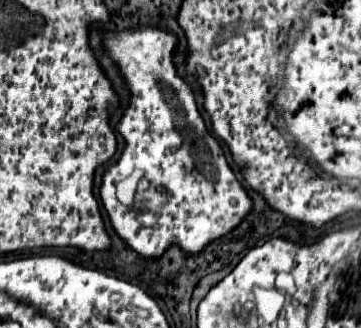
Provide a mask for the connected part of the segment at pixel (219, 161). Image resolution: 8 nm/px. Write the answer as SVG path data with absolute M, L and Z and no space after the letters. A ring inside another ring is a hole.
M136 27L122 31L100 29L100 33L104 49L118 65L130 93L128 107L124 109L122 119L116 123L116 129L124 137L126 145L116 165L104 171L104 179L100 185L100 199L108 213L112 229L126 243L126 247L130 247L142 259L160 259L172 245L176 245L186 257L194 257L202 253L212 241L228 235L238 223L242 223L242 219L246 219L246 215L250 215L252 211L252 199L248 197L248 191L242 187L242 183L236 179L220 143L216 143L216 139L208 133L206 123L198 111L194 89L174 67L174 49L178 47L178 37L162 27ZM134 169L144 169L146 177L138 183L134 205L124 207L116 199L116 183L128 177Z

